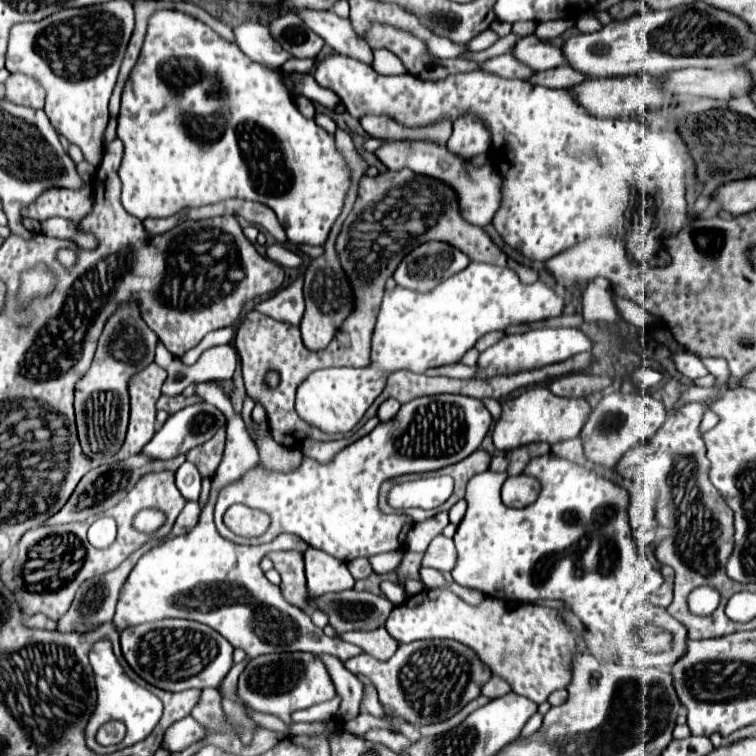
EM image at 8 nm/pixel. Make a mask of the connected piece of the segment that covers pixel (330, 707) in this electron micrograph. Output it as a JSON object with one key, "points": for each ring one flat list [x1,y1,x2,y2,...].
{"points":[[336,694,336,698,316,704,312,708,306,710,298,710,292,714,294,722,322,722,322,720,330,720,336,716,336,710,340,708,340,694]]}

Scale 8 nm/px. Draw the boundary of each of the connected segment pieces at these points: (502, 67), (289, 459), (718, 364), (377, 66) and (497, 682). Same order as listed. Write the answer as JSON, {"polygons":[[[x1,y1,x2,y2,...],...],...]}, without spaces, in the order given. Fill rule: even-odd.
{"polygons":[[[504,54,504,56,486,60,482,70,498,74,502,78,522,78,522,80,528,80,534,74,534,70,530,66,524,66,524,62,520,62,518,58,512,58,512,54]],[[266,422,258,424,258,430,260,430,260,438,256,440,256,444,260,450,260,458,264,458,266,466,276,470,288,470,300,462,302,452,298,448,284,448,278,442,274,442]],[[700,358,700,360,708,368,708,372,716,376,716,384,726,382,726,378,728,378,728,362,724,362,724,358]],[[374,50,374,60,372,60,372,68,380,74,404,74,404,64,400,62,400,58,396,58,396,54,388,52,388,50]],[[490,678,486,684,484,684,484,688,482,688,482,694,486,696,486,698,500,698,500,696,504,696,504,694,508,694,510,692,510,686,504,682,504,680,500,680,500,678]]]}

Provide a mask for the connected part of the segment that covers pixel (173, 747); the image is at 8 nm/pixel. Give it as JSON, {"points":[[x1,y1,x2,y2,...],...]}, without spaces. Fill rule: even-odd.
{"points":[[186,716,174,724,174,734,164,734,164,748,168,752,180,752,200,738,204,738,204,728,192,716]]}

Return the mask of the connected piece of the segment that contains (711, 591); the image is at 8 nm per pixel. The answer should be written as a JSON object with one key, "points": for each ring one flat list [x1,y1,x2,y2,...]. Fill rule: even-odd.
{"points":[[698,586,688,596,688,606,694,614,712,614,720,604,720,592,712,586]]}

